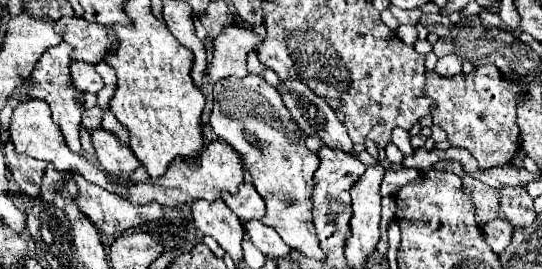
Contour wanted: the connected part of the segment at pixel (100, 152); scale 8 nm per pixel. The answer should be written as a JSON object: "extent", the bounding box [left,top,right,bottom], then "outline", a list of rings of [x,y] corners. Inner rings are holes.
{"extent":[91,127,141,177],"outline":[[[99,127],[97,131],[91,131],[93,147],[97,151],[99,167],[107,171],[113,177],[131,175],[141,163],[137,161],[135,153],[125,145],[121,139],[117,139],[113,133]]]}

